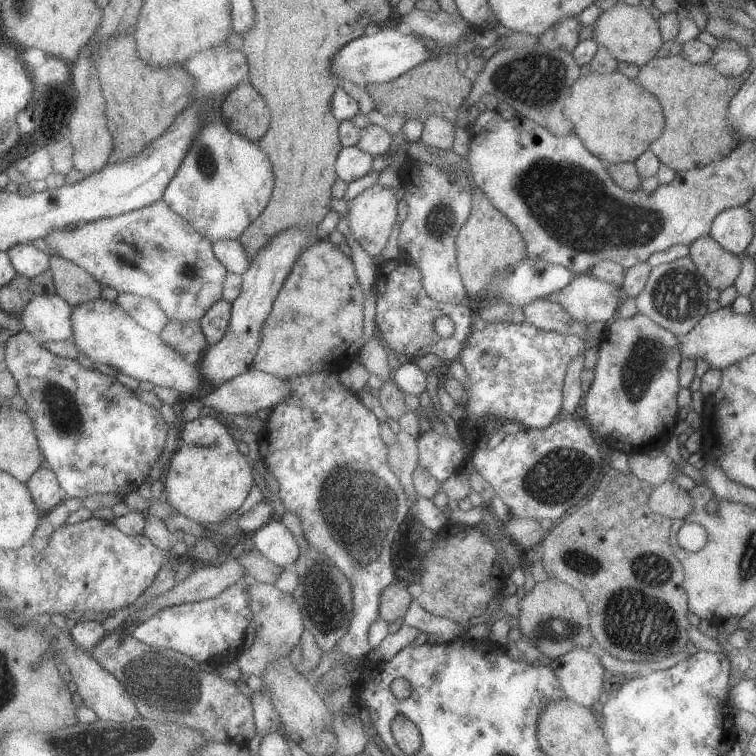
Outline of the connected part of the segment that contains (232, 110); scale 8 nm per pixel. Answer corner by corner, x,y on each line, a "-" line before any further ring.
248,81
234,88
222,104
229,128
251,142
260,143
272,123
272,112
263,95

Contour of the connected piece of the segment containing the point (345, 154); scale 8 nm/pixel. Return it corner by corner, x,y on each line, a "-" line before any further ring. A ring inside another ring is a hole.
357,145
344,146
336,162
338,178
349,183
367,176
373,170
373,159
374,156
363,152

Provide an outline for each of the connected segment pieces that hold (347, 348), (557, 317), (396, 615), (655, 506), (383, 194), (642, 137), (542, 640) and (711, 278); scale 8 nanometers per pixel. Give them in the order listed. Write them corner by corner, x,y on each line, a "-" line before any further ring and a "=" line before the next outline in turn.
323,238
304,250
295,263
291,276
283,285
271,310
271,316
263,326
263,344
259,354
255,356
253,368
283,380
309,372
341,372
351,362
359,360
362,348
366,345
363,342
363,302
365,293
354,260
340,246
=
537,299
523,307
526,320
545,331
555,331
561,334
577,334
581,336
588,347
597,347
600,338
592,338
587,333
586,324
575,322
556,302
=
399,580
383,590
380,603
381,619
392,623
407,616
407,610
411,606
411,599
413,599
407,588
409,588
407,581
=
667,479
663,484
652,487
647,499
647,506
661,516
670,520
685,518
691,514
693,500
688,492
675,484
673,479
=
373,185
351,200
348,219
350,232
363,248
375,256
381,254
395,230
399,200
394,190
=
618,70
609,74
579,75
569,88
569,96
563,100
562,116
572,124
575,133
586,145
586,149
604,163
619,164
635,162
664,129
664,116
658,100
645,92
639,83
625,78
=
546,579
536,583
535,588
520,599
516,622
524,636
539,648
539,652
553,660
579,647
595,647
589,620
589,607
580,591
567,583
=
709,235
693,240
688,245
688,255
708,288
721,291
733,286
740,272
739,256
719,246

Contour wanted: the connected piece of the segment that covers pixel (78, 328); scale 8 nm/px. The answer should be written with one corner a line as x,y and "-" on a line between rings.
101,297
73,310
74,339
80,351
93,363
107,364
118,372
128,374
138,381
149,381
155,386
173,388
185,400
197,394
206,385
198,365
183,358
172,346
163,342
161,335
143,328
117,302

